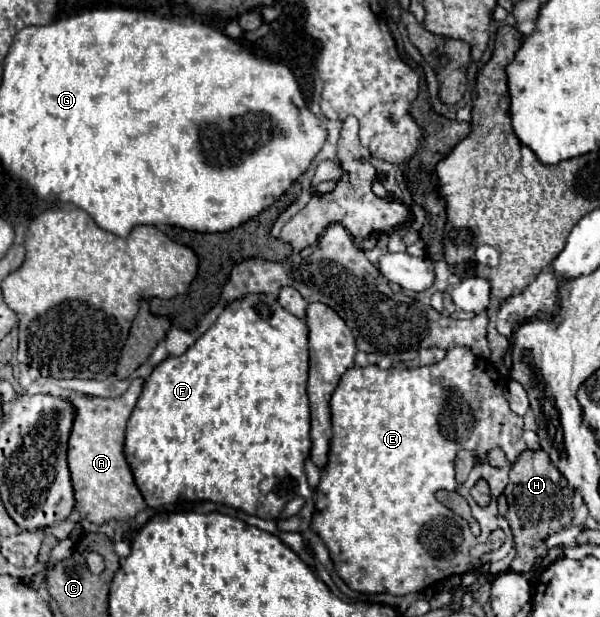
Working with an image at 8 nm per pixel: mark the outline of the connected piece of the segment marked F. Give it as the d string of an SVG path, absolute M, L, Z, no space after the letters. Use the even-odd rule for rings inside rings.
M247 294L245 298L237 298L231 304L223 308L219 318L213 322L213 326L193 344L187 348L185 354L181 356L169 356L165 358L149 376L139 402L133 410L133 416L127 422L127 432L125 432L125 458L127 464L133 472L135 484L141 490L145 502L149 508L161 508L165 504L173 504L179 500L209 500L210 502L227 504L233 508L241 508L243 512L259 518L277 518L279 512L283 510L285 504L297 496L305 498L305 502L313 504L313 492L307 484L305 476L305 460L309 458L311 450L311 438L309 438L309 399L307 396L307 379L309 370L308 352L308 328L303 320L297 316L289 314L279 306L275 298L267 298L265 294ZM267 478L275 478L275 486L263 494L259 484Z

